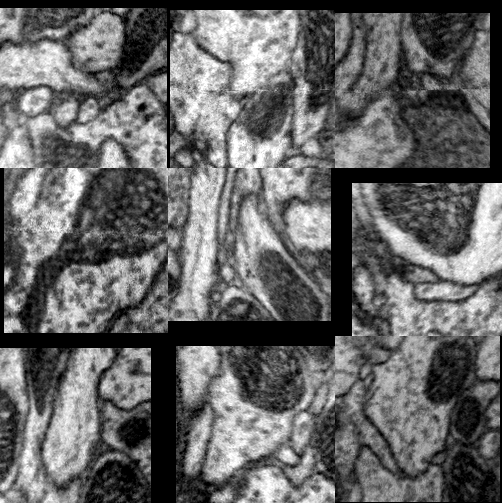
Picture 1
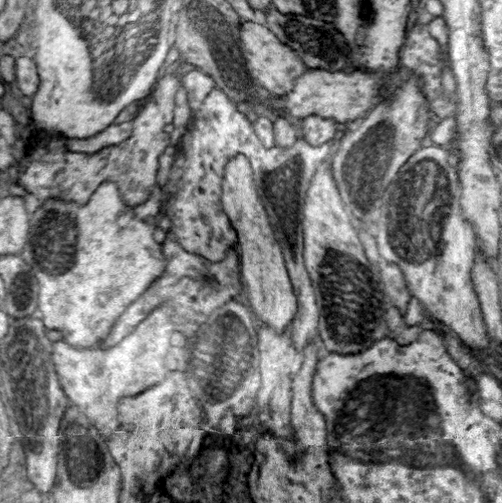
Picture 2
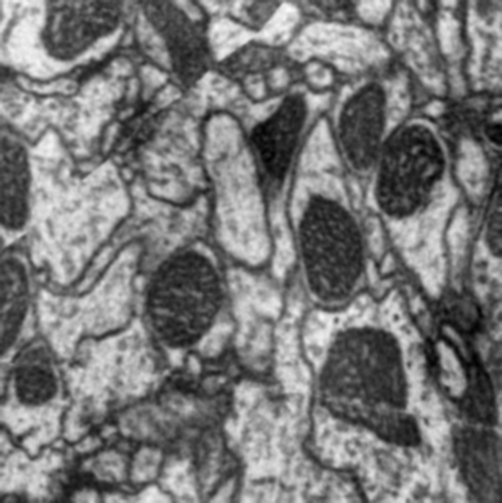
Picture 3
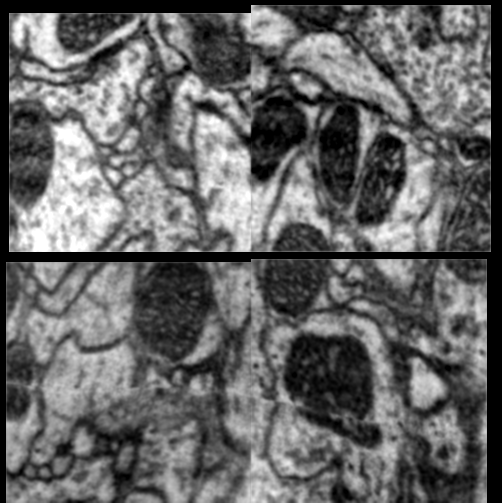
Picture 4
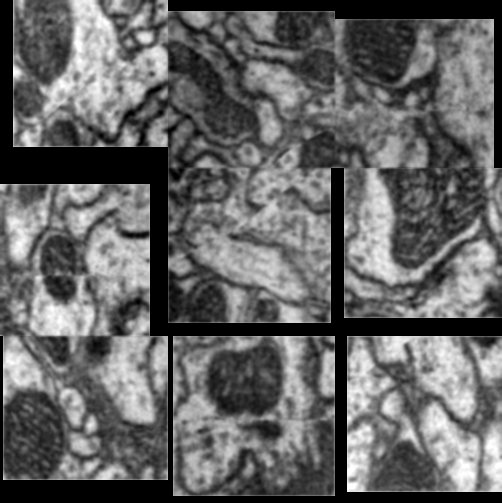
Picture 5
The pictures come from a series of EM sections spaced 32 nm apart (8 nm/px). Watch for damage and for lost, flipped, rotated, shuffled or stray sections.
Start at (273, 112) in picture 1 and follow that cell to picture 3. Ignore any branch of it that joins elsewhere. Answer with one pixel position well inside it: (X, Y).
(33, 405)

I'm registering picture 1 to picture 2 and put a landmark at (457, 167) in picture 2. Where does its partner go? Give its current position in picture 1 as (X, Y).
(210, 304)

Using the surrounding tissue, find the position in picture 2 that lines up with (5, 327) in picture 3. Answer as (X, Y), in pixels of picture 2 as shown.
(32, 392)

